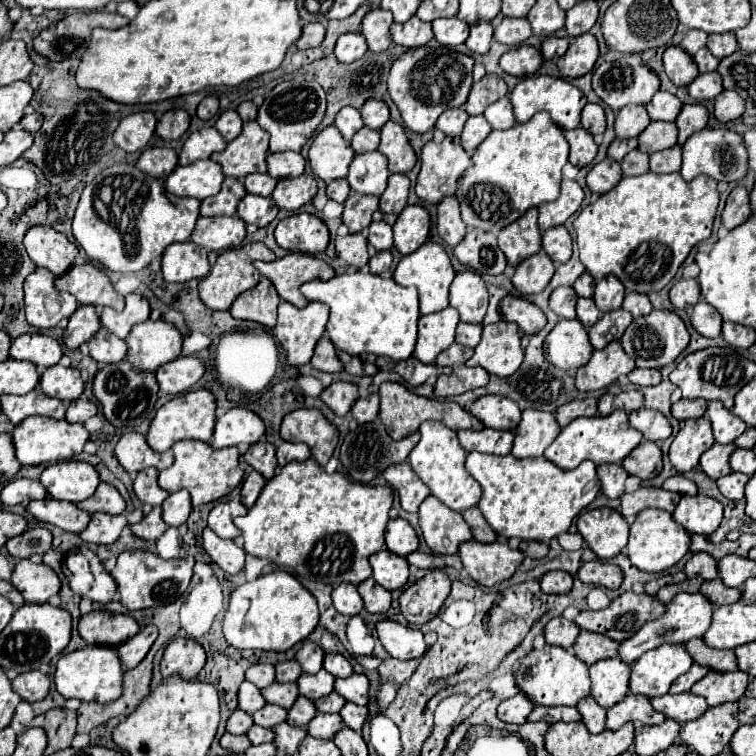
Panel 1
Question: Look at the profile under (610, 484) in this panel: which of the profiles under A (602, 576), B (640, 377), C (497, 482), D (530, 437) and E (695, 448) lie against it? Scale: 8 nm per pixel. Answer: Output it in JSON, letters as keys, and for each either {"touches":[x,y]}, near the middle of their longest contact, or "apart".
{"A":"apart","B":"apart","C":{"touches":[598,478]},"D":"apart","E":"apart"}

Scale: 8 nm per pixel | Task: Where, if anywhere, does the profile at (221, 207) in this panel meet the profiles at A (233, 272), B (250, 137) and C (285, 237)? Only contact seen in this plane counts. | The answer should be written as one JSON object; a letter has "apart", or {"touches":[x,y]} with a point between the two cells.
{"A":"apart","B":{"touches":[234,177]},"C":"apart"}

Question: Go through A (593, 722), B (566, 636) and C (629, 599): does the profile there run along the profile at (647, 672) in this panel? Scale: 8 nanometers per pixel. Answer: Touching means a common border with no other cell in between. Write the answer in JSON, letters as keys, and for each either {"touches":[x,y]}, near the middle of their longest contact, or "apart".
{"A":"apart","B":"apart","C":"apart"}

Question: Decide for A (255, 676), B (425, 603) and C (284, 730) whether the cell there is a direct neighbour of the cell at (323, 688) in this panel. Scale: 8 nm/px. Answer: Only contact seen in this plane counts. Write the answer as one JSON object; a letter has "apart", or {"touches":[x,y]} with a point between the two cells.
{"A":"apart","B":"apart","C":"apart"}

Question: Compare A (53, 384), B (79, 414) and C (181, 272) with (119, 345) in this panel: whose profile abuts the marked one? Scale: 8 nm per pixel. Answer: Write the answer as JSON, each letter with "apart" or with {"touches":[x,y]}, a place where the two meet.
{"A":"apart","B":"apart","C":"apart"}

